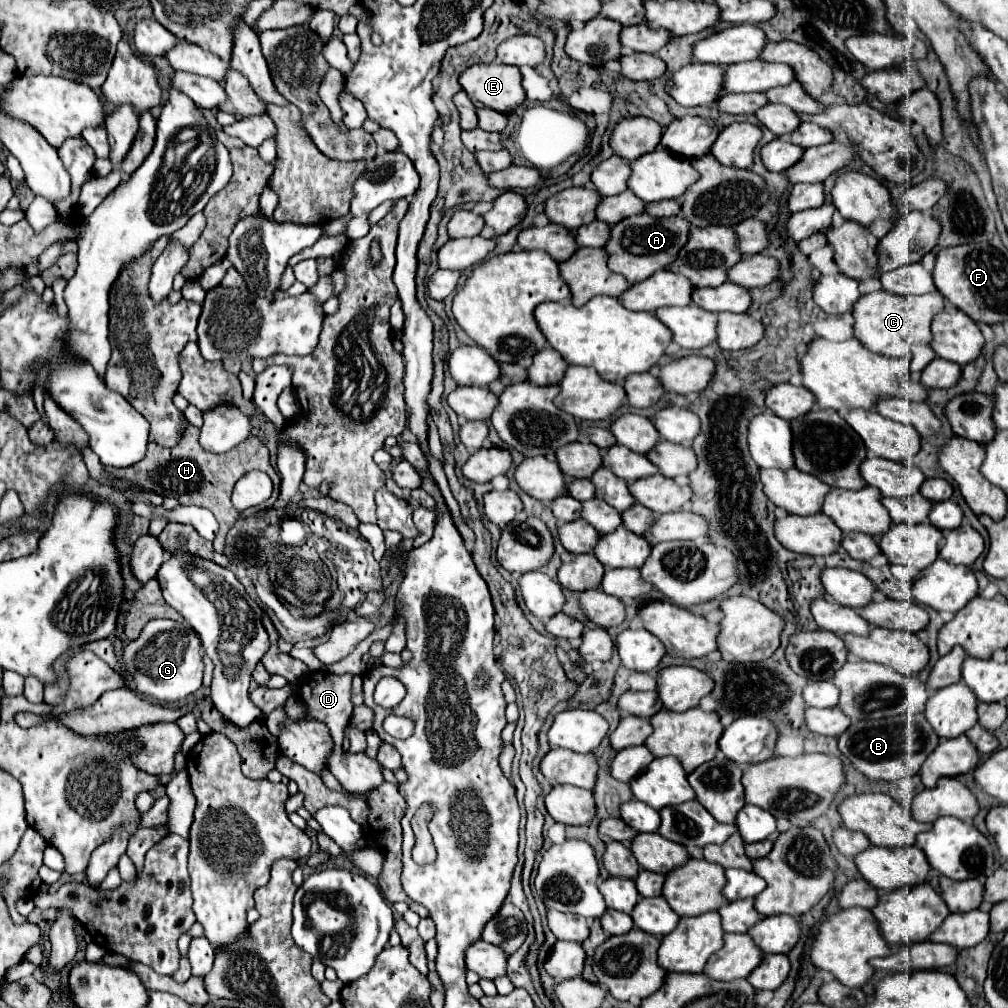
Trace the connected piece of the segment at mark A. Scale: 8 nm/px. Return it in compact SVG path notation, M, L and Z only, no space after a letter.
M637 214L631 218L621 220L619 224L611 226L611 238L605 244L607 250L607 264L613 272L623 274L631 284L641 282L653 276L657 270L663 270L675 254L685 246L687 234L691 224L685 218L669 216L669 218L651 218L649 214Z

